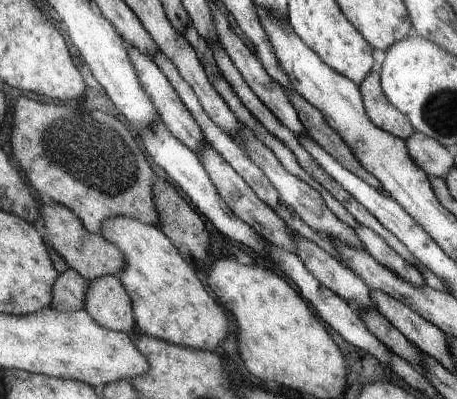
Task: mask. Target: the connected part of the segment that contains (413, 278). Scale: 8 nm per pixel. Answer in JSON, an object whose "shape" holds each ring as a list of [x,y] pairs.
{"shape":[[[360,225],[356,234],[363,243],[364,249],[372,254],[381,265],[393,270],[398,276],[405,278],[413,285],[426,285],[422,273],[403,259],[390,245],[387,245],[372,229]]]}

